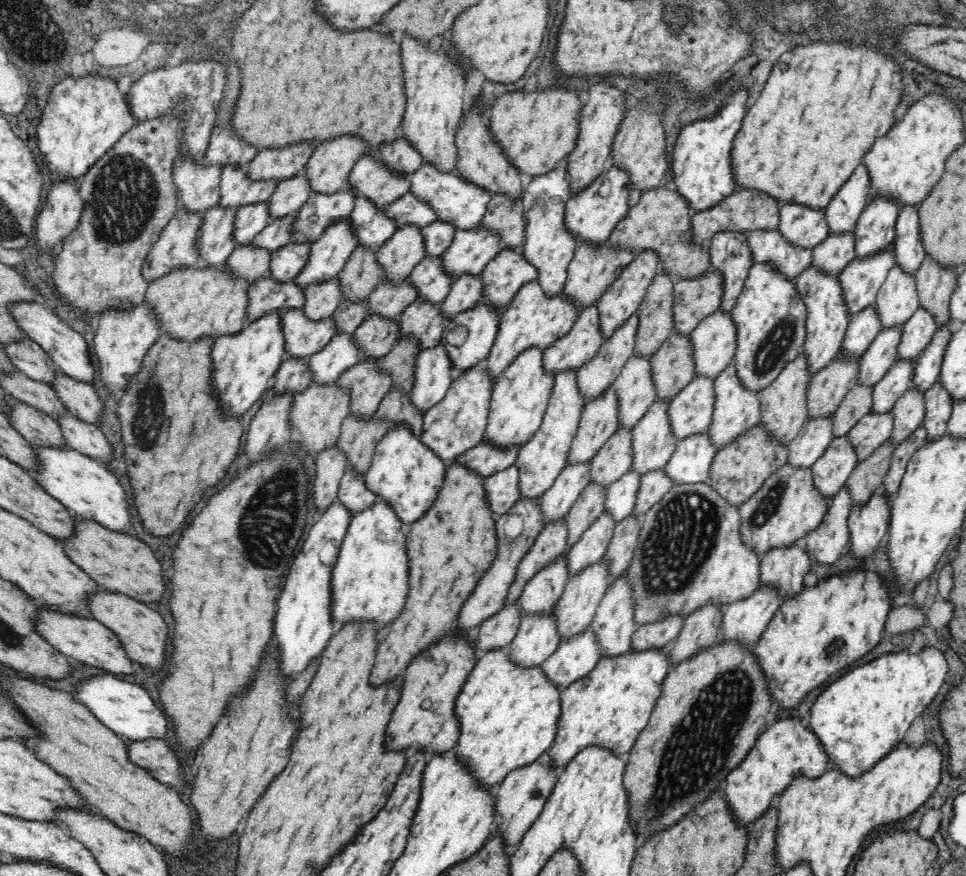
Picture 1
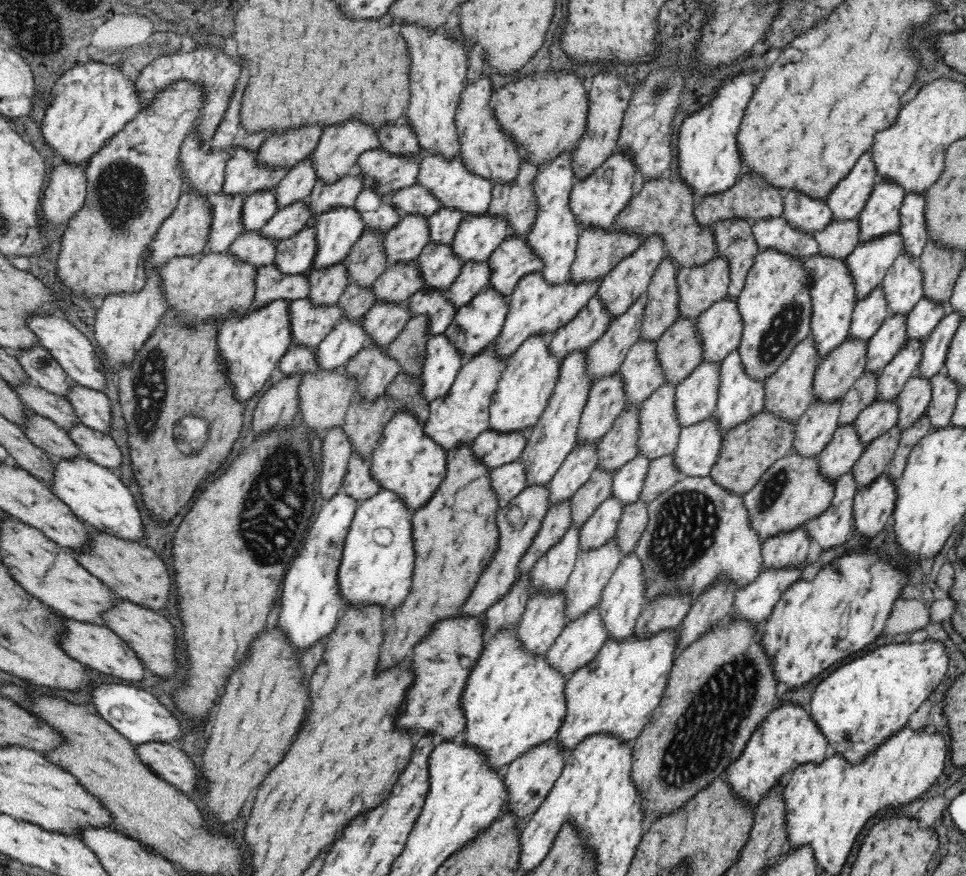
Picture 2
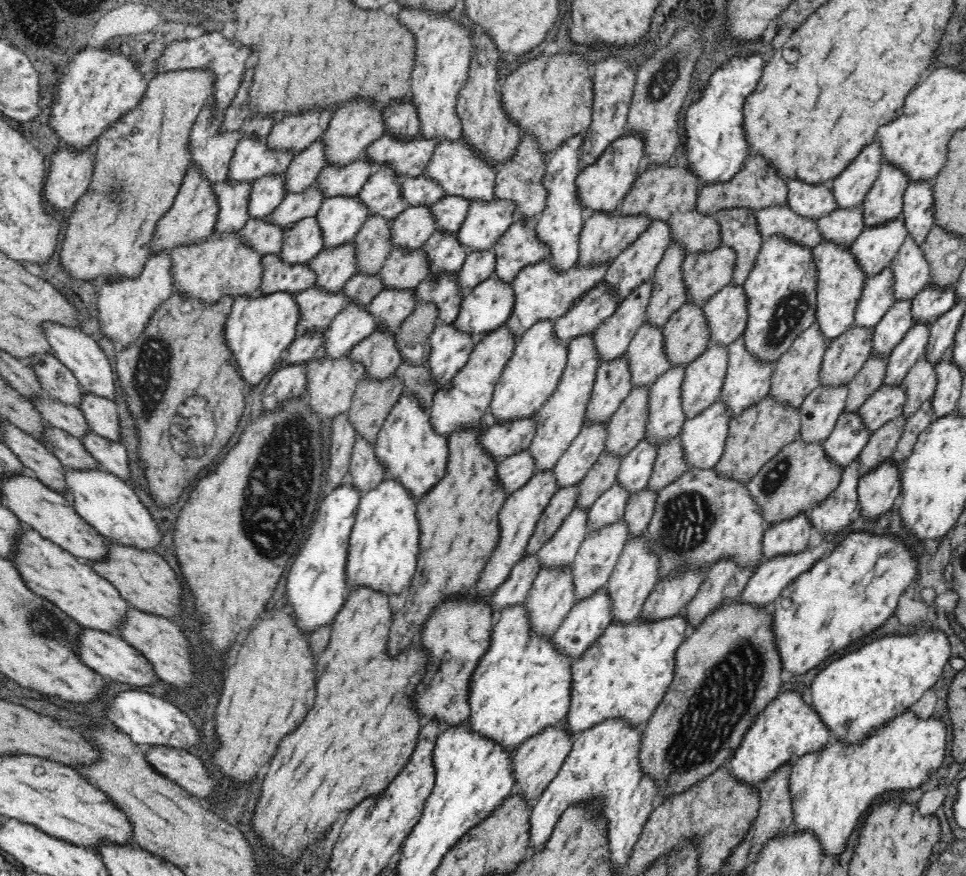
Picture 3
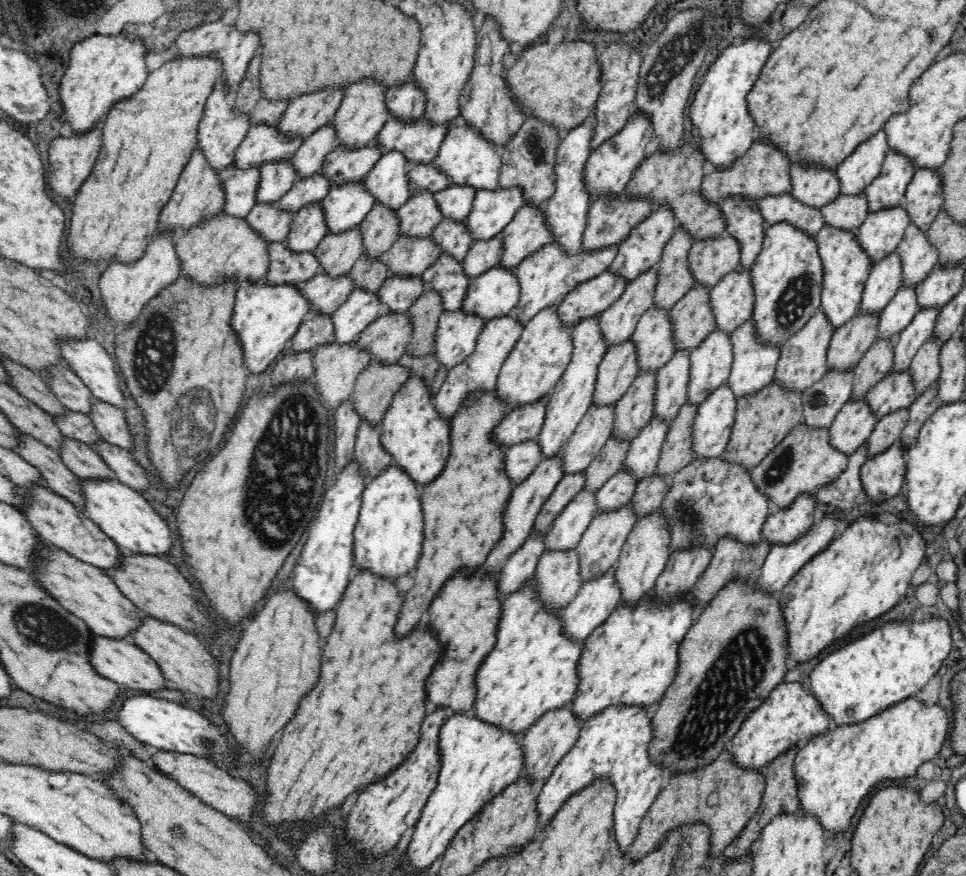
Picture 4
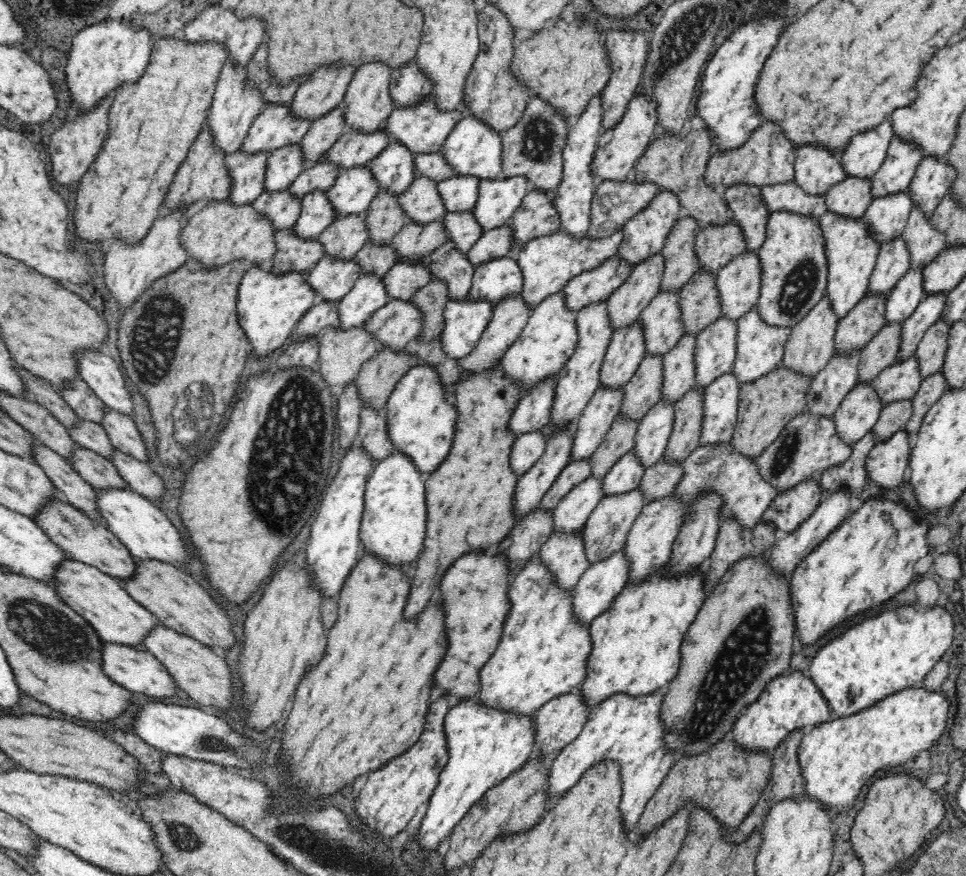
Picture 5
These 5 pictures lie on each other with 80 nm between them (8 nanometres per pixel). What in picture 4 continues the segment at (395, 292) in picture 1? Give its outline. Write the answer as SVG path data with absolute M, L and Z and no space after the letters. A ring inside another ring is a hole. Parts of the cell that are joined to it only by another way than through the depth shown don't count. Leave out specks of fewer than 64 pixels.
M400 235L381 260L386 264L390 277L420 277L439 256L440 247L428 237L412 239Z

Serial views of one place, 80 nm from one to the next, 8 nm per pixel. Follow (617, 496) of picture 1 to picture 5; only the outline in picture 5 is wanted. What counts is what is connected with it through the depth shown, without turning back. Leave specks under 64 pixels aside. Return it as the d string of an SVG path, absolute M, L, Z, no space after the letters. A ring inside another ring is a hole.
M659 401L639 422L634 438L634 455L644 470L662 459L674 424L674 409Z

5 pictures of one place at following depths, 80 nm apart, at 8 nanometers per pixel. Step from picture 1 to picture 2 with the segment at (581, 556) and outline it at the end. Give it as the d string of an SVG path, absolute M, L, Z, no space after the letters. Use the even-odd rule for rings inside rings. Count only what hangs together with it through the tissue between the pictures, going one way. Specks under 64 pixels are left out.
M608 497L579 532L579 554L598 550L612 541L621 520L623 507L618 499Z

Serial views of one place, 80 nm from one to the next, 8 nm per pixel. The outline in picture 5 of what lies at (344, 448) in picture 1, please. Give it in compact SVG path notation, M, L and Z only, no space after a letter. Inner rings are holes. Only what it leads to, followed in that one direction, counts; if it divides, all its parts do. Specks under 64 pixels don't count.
M380 348L378 355L360 367L354 382L362 406L384 412L396 384L414 365L418 365L418 357Z

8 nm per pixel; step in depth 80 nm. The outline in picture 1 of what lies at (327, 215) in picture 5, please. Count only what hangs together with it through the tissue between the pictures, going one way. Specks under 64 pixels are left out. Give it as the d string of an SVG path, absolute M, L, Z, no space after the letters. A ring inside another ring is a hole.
M288 243L279 248L270 256L269 276L278 283L289 283L292 281L308 262L310 245L296 245Z

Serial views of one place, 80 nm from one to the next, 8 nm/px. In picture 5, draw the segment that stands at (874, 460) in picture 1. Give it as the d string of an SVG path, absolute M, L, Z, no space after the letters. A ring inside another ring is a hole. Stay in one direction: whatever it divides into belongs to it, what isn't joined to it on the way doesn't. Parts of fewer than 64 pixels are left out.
M896 401L886 405L880 413L877 423L874 425L872 435L876 443L886 442L896 431L905 428L912 414L912 401Z

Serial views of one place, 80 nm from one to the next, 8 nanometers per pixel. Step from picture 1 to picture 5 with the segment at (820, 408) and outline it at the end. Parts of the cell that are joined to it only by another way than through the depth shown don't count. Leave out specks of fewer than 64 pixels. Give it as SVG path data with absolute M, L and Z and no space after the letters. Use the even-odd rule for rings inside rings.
M886 295L865 296L848 316L839 320L834 334L834 357L860 353L871 342L876 333L884 327L886 301Z

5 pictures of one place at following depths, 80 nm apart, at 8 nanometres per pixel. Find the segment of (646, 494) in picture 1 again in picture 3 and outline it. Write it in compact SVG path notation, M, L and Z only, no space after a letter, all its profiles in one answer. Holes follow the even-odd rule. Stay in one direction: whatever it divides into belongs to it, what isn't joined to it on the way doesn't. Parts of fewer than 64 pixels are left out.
M674 437L657 450L652 474L650 474L645 490L658 494L688 469L688 463L684 461L684 449L682 449L680 437Z

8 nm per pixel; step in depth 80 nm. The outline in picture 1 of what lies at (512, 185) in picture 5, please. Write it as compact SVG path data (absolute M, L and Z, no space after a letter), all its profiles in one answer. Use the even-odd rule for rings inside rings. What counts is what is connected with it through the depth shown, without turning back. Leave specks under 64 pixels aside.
M478 226L471 231L456 231L454 240L442 256L442 267L452 282L462 275L478 276L482 274L485 266L499 255L501 250L500 237L484 227Z

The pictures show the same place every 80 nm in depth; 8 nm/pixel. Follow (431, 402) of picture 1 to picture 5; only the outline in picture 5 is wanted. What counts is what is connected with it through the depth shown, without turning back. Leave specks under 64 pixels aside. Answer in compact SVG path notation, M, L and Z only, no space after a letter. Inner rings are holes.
M447 301L440 347L450 359L461 359L470 354L486 330L493 306L488 301Z

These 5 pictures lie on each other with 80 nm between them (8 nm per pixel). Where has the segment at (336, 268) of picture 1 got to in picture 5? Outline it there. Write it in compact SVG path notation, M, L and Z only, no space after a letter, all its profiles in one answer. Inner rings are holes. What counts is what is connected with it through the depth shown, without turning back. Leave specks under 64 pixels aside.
M356 167L341 172L335 184L326 193L326 199L334 209L333 221L348 215L364 215L379 187L369 167Z

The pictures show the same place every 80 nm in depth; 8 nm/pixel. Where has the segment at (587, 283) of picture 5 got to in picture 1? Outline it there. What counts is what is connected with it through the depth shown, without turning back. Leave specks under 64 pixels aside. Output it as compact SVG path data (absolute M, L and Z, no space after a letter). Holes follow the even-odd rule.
M590 306L575 320L570 332L543 352L544 371L555 376L588 364L603 345L597 306Z

